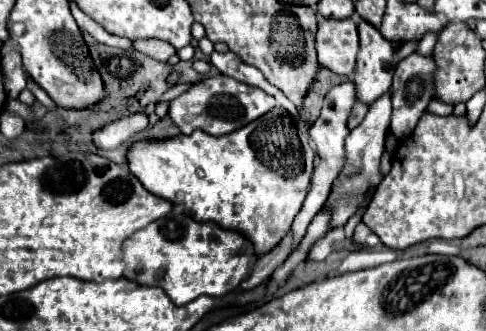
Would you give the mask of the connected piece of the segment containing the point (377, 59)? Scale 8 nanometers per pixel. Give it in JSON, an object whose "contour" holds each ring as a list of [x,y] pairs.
{"contour":[[[360,21],[358,33],[360,51],[352,83],[356,85],[356,99],[370,107],[372,101],[390,91],[392,75],[396,69],[394,47],[392,43],[384,41],[384,37],[374,25],[366,21]]]}

